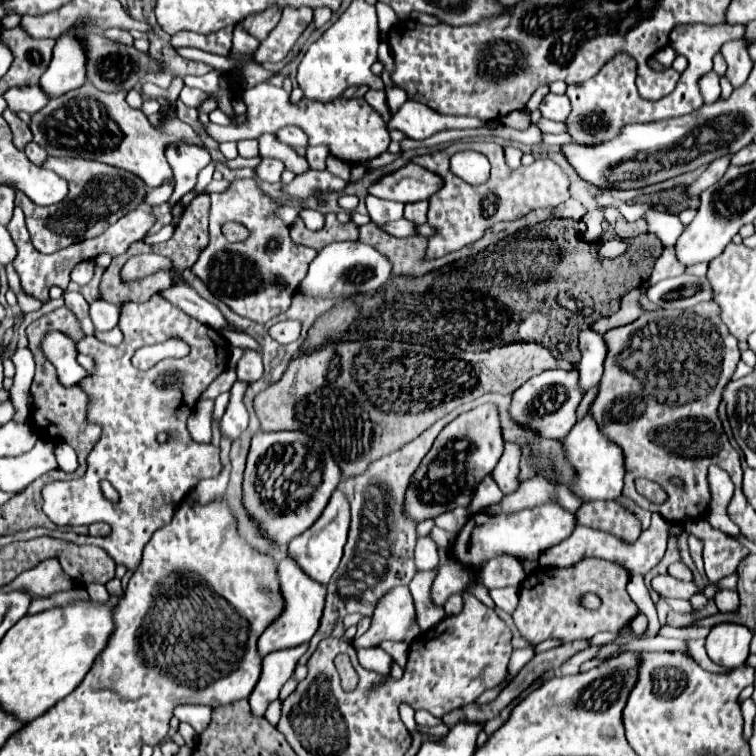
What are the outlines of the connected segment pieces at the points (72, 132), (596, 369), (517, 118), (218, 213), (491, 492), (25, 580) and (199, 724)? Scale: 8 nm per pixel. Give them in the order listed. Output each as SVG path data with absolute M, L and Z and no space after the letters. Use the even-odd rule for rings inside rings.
M86 82L84 86L50 100L30 118L28 126L32 130L34 142L42 146L50 156L92 158L96 162L132 172L148 188L156 188L172 176L170 164L166 162L168 146L192 144L204 148L204 142L190 124L178 118L176 110L168 116L168 124L164 124L162 128L150 126L142 110L134 110L126 104L126 94L126 90L102 92L92 82Z
M582 330L580 332L580 352L582 360L578 364L580 370L580 386L584 386L584 392L588 392L604 372L604 360L608 354L608 346L604 342L604 334L594 330Z
M519 111L509 113L500 120L504 125L518 130L525 130L531 126L530 114L524 115Z
M232 180L232 184L222 194L212 194L210 198L212 198L212 206L210 206L210 244L202 250L202 254L196 262L196 276L200 276L208 284L210 292L214 296L218 296L222 302L226 302L240 316L246 316L246 318L256 320L256 322L268 322L270 318L286 312L290 308L292 294L296 292L296 288L304 280L304 276L308 272L308 266L316 256L316 250L292 242L286 222L276 216L278 206L270 200L268 194L264 194L260 190L256 180ZM228 220L236 220L236 222L242 222L244 226L248 226L250 236L248 236L246 242L230 244L224 238L220 228Z
M492 474L488 478L484 478L478 486L478 490L474 490L474 496L472 496L472 502L468 506L470 514L478 512L478 508L486 508L489 505L498 503L503 497L502 491L494 484L492 480Z
M46 558L38 566L22 572L16 580L12 580L4 590L32 590L36 596L50 596L56 592L64 592L72 588L70 576L66 576L60 568L58 558Z
M194 704L176 706L174 716L180 722L186 722L186 724L194 726L196 732L202 734L208 728L208 722L210 722L210 716L212 716L212 708L208 708L208 706L194 706Z

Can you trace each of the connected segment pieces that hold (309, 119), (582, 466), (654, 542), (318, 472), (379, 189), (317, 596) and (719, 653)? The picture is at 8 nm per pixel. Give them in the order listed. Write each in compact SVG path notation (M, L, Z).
M262 82L250 90L244 92L244 104L248 104L246 122L240 126L220 126L214 123L203 125L204 132L216 140L218 144L228 141L240 142L246 138L258 138L264 132L276 134L284 126L298 126L308 136L308 146L324 144L330 148L330 152L348 162L358 164L366 162L370 158L380 156L388 150L390 138L386 122L382 120L380 112L374 110L364 98L336 98L332 102L318 102L302 98L296 104L290 102L290 96L284 88L276 88L268 82Z
M590 410L586 412L586 416L580 422L576 422L576 426L564 438L564 444L566 444L568 460L572 462L572 466L578 472L576 484L572 488L574 494L578 494L584 502L590 502L590 500L616 500L622 494L624 474L626 474L622 448L600 432L600 426L592 418Z
M654 514L652 526L646 532L642 532L636 542L624 542L624 540L620 540L620 538L616 538L616 536L604 532L604 530L596 530L596 528L588 528L588 526L576 526L576 530L572 532L570 538L560 542L560 546L548 548L540 556L540 564L548 566L548 568L566 568L566 566L574 566L576 562L580 562L584 558L600 558L600 560L620 564L622 568L626 568L626 572L630 576L646 574L662 560L662 556L666 552L668 528L670 528L670 524L660 514Z
M258 432L244 472L244 504L268 538L288 544L320 518L340 480L342 472L332 452L310 446L304 432Z
M410 164L376 180L368 188L368 194L382 200L396 200L408 204L408 202L428 200L440 186L442 186L440 176L432 174L426 168Z
M286 556L280 562L280 584L282 584L282 594L286 600L286 608L284 614L280 618L276 618L276 622L272 626L268 626L268 630L260 636L258 640L258 650L260 656L266 656L272 650L282 650L288 646L298 646L300 642L308 642L318 626L320 626L320 618L322 618L322 610L324 610L324 600L326 600L326 586L320 582L314 582L292 556Z
M716 624L706 636L708 658L724 668L736 668L746 662L752 630L742 624Z

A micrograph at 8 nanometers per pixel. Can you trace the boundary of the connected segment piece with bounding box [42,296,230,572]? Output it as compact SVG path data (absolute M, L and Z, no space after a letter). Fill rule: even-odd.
M152 296L144 304L122 304L118 328L124 334L120 346L102 344L94 336L86 336L78 342L78 352L92 356L96 362L94 372L90 378L80 382L80 386L84 386L92 398L88 418L102 426L102 438L88 456L88 472L80 480L52 482L44 486L42 506L54 524L80 526L106 522L112 528L106 538L70 536L66 542L76 546L100 546L116 560L116 564L124 564L130 572L134 572L152 534L172 520L178 504L200 480L212 478L222 470L218 456L220 448L192 442L186 432L186 420L188 414L192 414L192 406L196 404L198 396L216 376L226 370L230 344L220 332L194 320L162 296ZM170 338L184 340L192 348L190 356L180 360L160 360L148 372L140 372L132 366L130 358L140 346L166 342ZM166 372L176 376L174 390L152 390L152 382ZM158 432L168 434L164 444L156 442ZM102 480L108 480L118 490L118 504L106 502L106 498L98 502Z

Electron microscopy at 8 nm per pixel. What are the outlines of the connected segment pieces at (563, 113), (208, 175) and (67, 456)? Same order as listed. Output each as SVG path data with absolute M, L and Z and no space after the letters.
M546 94L542 104L540 104L540 112L544 118L550 118L550 120L556 120L556 122L564 122L564 118L570 114L570 102L568 98L562 94Z
M212 160L208 166L203 168L197 178L197 184L194 187L194 192L204 193L208 184L212 181L212 175L215 170L215 162Z
M57 443L54 454L58 467L64 472L71 473L78 467L78 458L74 449L66 443Z

